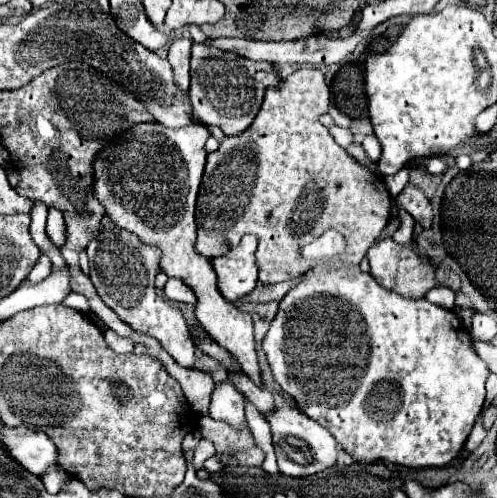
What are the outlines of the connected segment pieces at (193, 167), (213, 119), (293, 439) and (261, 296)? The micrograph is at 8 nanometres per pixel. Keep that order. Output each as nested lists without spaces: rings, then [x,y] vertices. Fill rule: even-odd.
[[[143,124],[127,130],[115,148],[105,148],[95,160],[95,190],[107,216],[119,226],[139,236],[143,244],[155,244],[163,252],[161,270],[167,276],[183,278],[197,294],[195,314],[203,330],[241,364],[241,370],[259,386],[263,386],[259,358],[255,350],[253,318],[227,302],[217,288],[217,274],[211,260],[195,252],[195,200],[205,168],[205,140],[209,130],[203,124],[185,128],[165,128],[161,124]]]
[[[193,44],[191,52],[191,116],[203,124],[219,126],[227,136],[235,136],[251,126],[257,116],[263,94],[269,86],[279,84],[279,74],[269,62],[253,62],[215,46]]]
[[[283,404],[275,412],[267,414],[265,418],[271,424],[277,466],[285,476],[291,476],[291,478],[313,476],[317,472],[331,468],[337,462],[337,442],[335,442],[333,434],[327,428],[323,428],[319,422],[307,418],[301,410],[289,408]]]
[[[287,280],[283,284],[259,284],[253,292],[245,294],[239,302],[247,304],[247,302],[271,302],[271,300],[281,300],[283,294],[287,290],[291,290],[291,286],[295,286],[295,280]]]

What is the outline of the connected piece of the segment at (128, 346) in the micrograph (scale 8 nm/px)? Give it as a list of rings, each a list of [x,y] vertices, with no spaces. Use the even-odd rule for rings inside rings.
[[[113,330],[105,332],[105,340],[115,352],[133,352],[133,348],[135,348],[135,342],[131,338],[121,338]]]

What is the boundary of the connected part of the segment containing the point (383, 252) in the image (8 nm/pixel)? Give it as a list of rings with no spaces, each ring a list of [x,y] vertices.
[[[381,238],[371,246],[367,252],[369,266],[371,266],[371,276],[385,288],[401,292],[407,298],[419,298],[425,296],[427,290],[441,286],[441,282],[435,278],[435,264],[431,260],[423,260],[421,254],[409,246],[409,244],[397,244],[393,238]]]

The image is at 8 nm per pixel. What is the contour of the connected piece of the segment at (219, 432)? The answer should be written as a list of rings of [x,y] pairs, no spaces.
[[[208,415],[200,419],[201,436],[209,438],[217,450],[243,450],[245,446],[253,446],[253,434],[249,426],[235,428],[226,422],[208,419]]]

